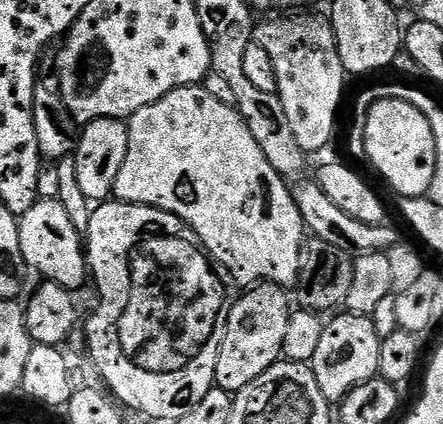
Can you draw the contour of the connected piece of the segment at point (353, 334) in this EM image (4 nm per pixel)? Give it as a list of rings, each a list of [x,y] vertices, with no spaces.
[[[339,313],[334,315],[336,318],[332,322],[324,325],[317,352],[313,352],[313,360],[309,364],[317,380],[317,388],[321,388],[321,396],[325,396],[329,404],[342,402],[349,392],[353,392],[353,388],[376,377],[381,356],[381,340],[377,336],[377,328],[373,328],[371,317],[366,314]]]

